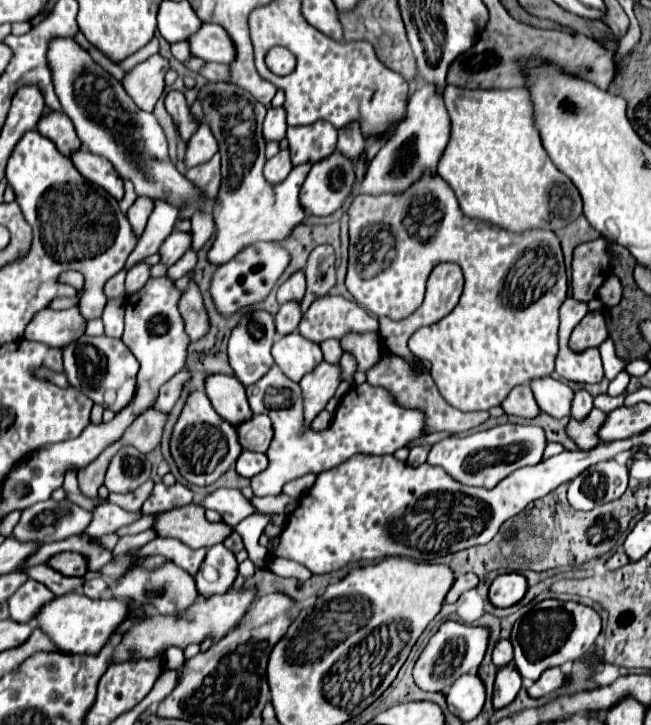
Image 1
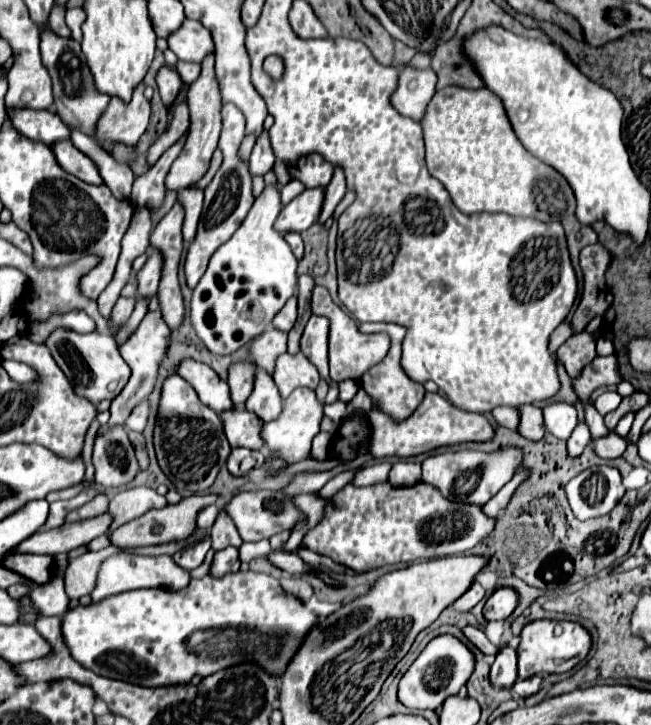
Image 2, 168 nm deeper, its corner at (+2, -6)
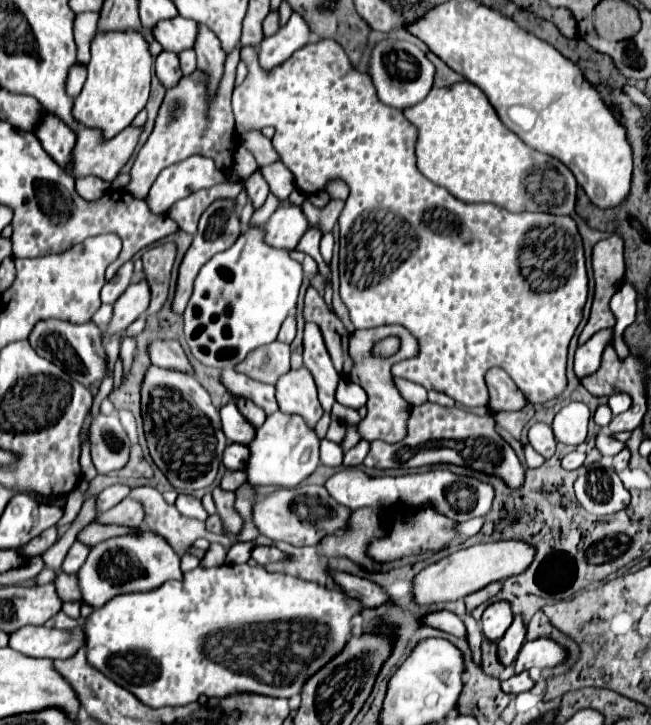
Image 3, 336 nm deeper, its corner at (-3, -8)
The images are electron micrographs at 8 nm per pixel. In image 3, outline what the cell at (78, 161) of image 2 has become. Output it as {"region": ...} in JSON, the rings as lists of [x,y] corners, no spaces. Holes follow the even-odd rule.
{"region":[[[46,112],[36,128],[36,136],[44,150],[66,170],[66,166],[70,166],[70,150],[74,150],[76,134],[66,124],[62,124],[60,118]]]}

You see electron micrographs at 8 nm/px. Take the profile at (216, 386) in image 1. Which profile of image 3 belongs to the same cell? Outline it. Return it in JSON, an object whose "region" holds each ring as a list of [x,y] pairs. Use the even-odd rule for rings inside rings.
{"region":[[[154,340],[150,344],[150,360],[154,366],[160,366],[160,368],[194,374],[194,368],[190,360],[186,358],[182,346],[174,340]]]}

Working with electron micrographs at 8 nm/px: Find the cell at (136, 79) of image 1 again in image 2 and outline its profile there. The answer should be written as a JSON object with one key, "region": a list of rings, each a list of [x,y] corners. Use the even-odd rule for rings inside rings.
{"region":[[[137,88],[133,100],[129,104],[121,104],[121,100],[111,100],[103,110],[97,126],[95,126],[95,142],[105,152],[111,152],[115,144],[135,146],[141,134],[147,130],[151,106],[143,96],[143,88]]]}

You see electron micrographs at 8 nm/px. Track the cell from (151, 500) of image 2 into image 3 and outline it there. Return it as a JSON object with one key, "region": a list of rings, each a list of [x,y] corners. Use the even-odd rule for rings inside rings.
{"region":[[[152,486],[134,488],[134,490],[130,492],[130,498],[134,498],[136,502],[142,502],[142,508],[144,508],[144,526],[146,526],[148,530],[152,530],[154,534],[166,538],[166,542],[168,542],[179,555],[185,553],[186,548],[192,546],[198,538],[206,538],[210,543],[220,543],[227,549],[234,544],[229,536],[214,534],[206,530],[205,522],[182,516],[175,505],[168,504],[168,502],[162,498],[162,494],[160,494],[156,488],[152,488]]]}

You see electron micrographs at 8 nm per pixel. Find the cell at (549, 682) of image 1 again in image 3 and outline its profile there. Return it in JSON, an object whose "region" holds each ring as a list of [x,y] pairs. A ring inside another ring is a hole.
{"region":[[[528,672],[524,674],[516,674],[512,678],[508,678],[506,682],[502,682],[502,690],[508,694],[520,694],[520,692],[528,692],[534,686],[534,680],[528,676]]]}

